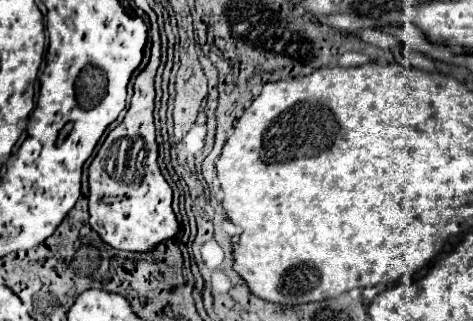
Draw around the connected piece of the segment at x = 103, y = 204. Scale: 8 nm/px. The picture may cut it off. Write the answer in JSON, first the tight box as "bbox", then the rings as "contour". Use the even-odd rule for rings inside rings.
{"bbox":[88,48,178,252],"contour":[[[152,48],[150,62],[134,80],[134,94],[124,120],[110,130],[100,152],[88,168],[90,226],[116,250],[148,252],[178,232],[172,210],[172,188],[158,168],[154,130],[154,74],[160,64],[160,48]]]}

